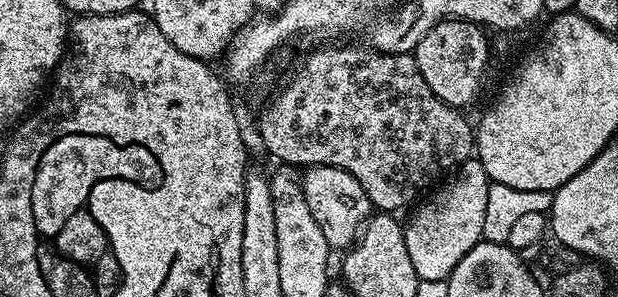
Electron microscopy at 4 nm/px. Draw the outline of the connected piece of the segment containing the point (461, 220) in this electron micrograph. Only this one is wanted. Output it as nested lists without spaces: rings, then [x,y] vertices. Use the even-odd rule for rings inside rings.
[[[476,159],[458,166],[454,176],[449,178],[450,185],[444,186],[442,193],[431,192],[413,210],[415,213],[405,218],[404,244],[408,246],[408,256],[412,258],[412,268],[419,281],[446,281],[460,259],[483,240],[484,217],[492,184],[490,177]]]

